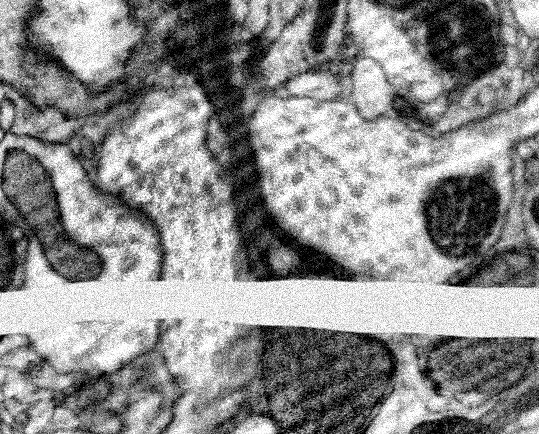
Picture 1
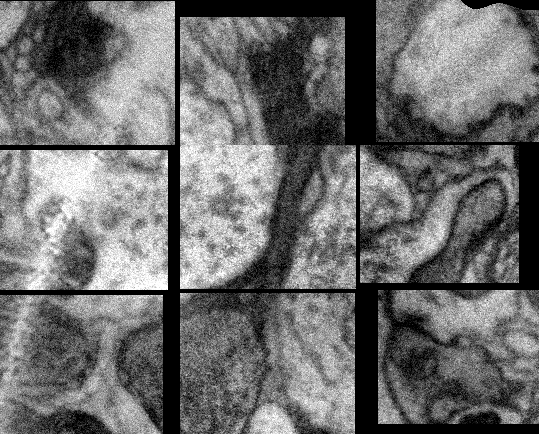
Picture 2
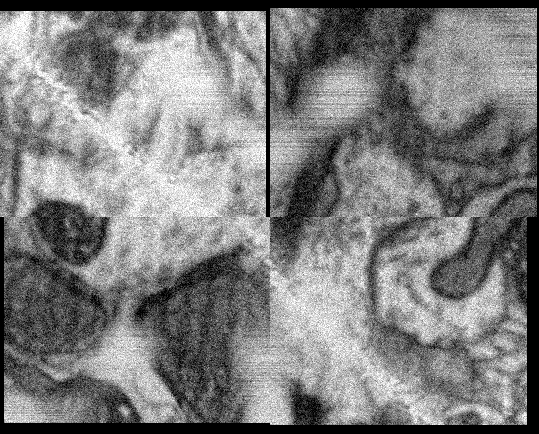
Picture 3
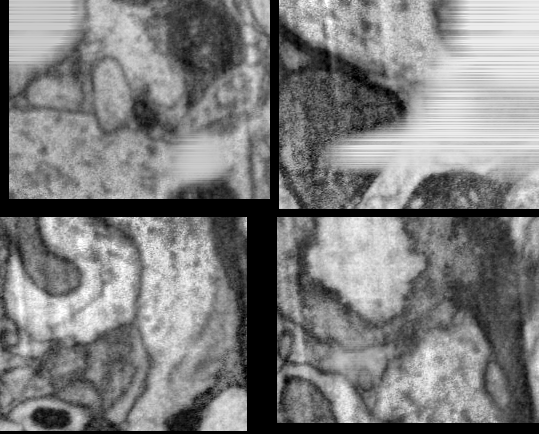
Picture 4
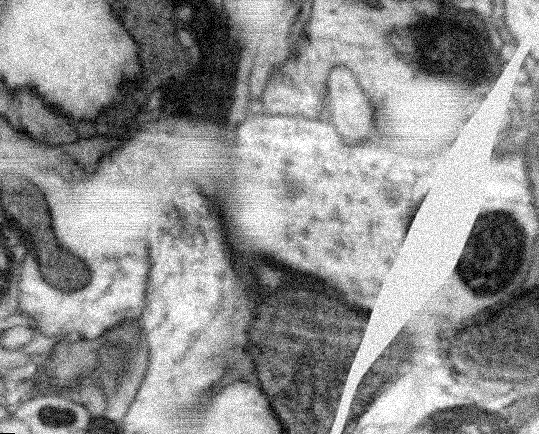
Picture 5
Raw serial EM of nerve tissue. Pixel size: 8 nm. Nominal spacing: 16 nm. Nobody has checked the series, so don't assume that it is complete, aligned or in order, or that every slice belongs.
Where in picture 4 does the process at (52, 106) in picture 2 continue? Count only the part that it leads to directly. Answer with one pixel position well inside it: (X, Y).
(227, 96)

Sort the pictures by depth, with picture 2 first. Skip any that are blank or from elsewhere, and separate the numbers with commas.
2, 5, 3, 4, 1

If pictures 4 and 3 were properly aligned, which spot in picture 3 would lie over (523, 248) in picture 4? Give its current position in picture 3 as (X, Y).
(299, 59)

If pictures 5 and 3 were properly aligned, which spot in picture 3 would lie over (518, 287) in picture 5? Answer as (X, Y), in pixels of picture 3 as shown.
(45, 254)

